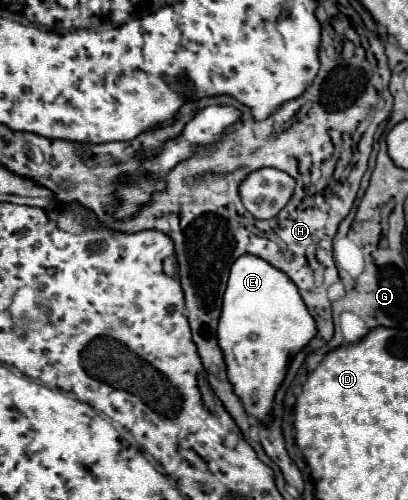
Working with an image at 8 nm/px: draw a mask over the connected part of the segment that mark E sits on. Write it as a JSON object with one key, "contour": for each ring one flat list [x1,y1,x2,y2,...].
{"contour":[[243,255,231,265,217,341,227,365,227,377,247,415,259,423,271,421,275,393,285,379,289,359,315,335,315,321,309,315,295,283,283,271,255,255]]}

